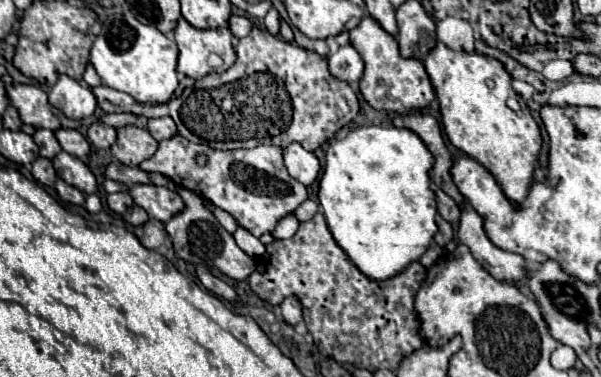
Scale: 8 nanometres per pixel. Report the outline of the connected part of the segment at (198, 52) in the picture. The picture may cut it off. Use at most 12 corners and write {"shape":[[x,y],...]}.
{"shape":[[178,20],[178,72],[204,78],[208,56],[236,62],[230,30],[194,30]]}

